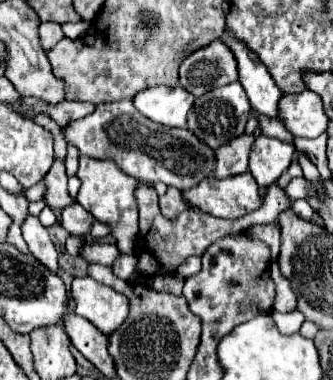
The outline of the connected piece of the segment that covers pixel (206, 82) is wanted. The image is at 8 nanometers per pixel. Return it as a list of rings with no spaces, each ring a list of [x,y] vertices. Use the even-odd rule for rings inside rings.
[[[220,40],[190,52],[180,64],[180,86],[194,96],[234,80],[238,80],[236,60]]]

